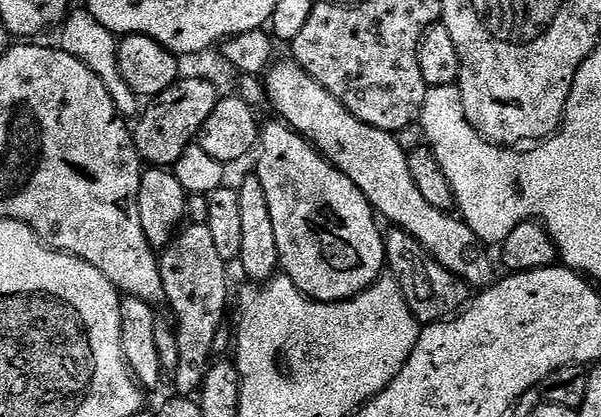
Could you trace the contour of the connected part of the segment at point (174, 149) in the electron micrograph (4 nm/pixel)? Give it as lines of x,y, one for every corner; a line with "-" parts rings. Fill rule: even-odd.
191,76
180,78
175,81
169,90
165,90
160,96
154,97
151,104
140,111
133,124
133,135
139,156
148,165
170,169
185,154
190,144
196,143
199,139
199,131
203,129
205,118
213,114
213,106
221,98
218,92
207,80
198,80
-
136,123
136,124
135,124

